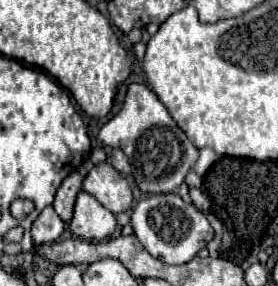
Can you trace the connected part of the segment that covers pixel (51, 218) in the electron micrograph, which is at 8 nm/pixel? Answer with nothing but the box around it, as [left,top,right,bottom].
[32,206,64,246]

